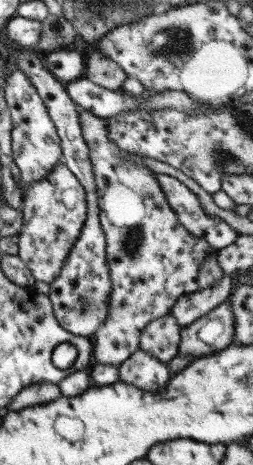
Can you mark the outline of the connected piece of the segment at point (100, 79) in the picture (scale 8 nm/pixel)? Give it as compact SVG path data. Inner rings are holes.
M88 52L82 76L89 82L107 90L120 90L126 74L112 60L101 53Z

